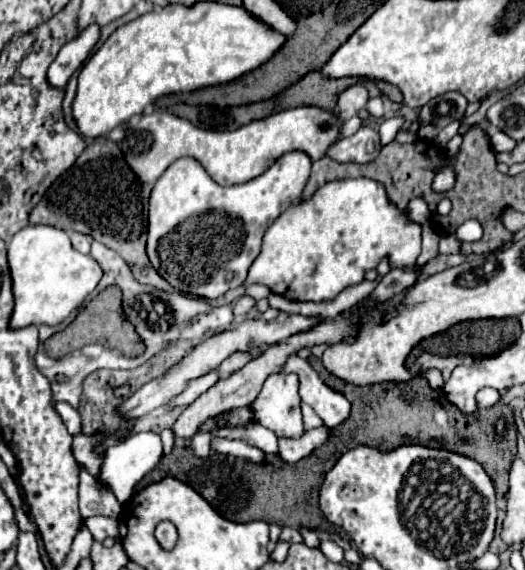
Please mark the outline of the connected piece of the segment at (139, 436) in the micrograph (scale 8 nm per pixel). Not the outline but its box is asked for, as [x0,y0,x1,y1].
[94,433,162,505]

